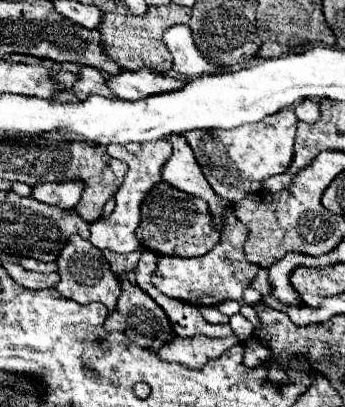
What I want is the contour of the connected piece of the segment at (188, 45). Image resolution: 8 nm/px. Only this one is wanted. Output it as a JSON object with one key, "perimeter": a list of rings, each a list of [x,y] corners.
{"perimeter":[[[175,25],[165,31],[163,41],[173,55],[173,69],[187,77],[197,77],[203,73],[223,71],[223,67],[215,67],[213,63],[201,61],[201,53],[191,37],[191,29],[187,25]]]}

